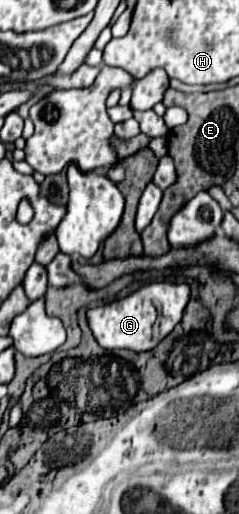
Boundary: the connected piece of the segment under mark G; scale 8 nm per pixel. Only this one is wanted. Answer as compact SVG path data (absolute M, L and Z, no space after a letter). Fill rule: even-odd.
M148 282L136 288L126 298L90 308L86 312L88 328L96 342L106 350L126 348L134 352L146 352L158 346L182 320L182 312L190 300L190 286L188 284L174 284L174 282ZM158 324L158 328L154 328Z

